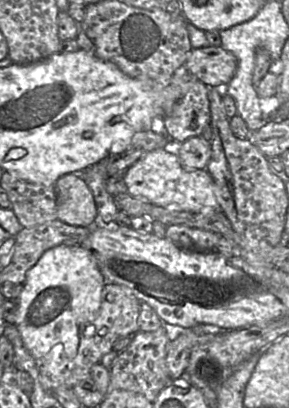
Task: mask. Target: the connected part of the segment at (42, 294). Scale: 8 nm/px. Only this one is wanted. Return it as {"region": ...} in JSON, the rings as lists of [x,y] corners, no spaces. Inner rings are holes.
{"region":[[[58,245],[47,250],[38,262],[27,272],[23,291],[20,295],[16,327],[22,337],[23,344],[27,351],[37,363],[48,362],[47,372],[39,373],[45,389],[54,391],[60,386],[74,387],[72,382],[79,381],[94,364],[99,363],[99,356],[112,351],[116,341],[94,342],[93,336],[86,335],[87,322],[94,320],[101,307],[102,291],[105,285],[104,277],[98,267],[93,253],[80,245]],[[83,336],[82,347],[92,347],[85,362],[75,362],[73,357],[79,355],[79,342]]]}

